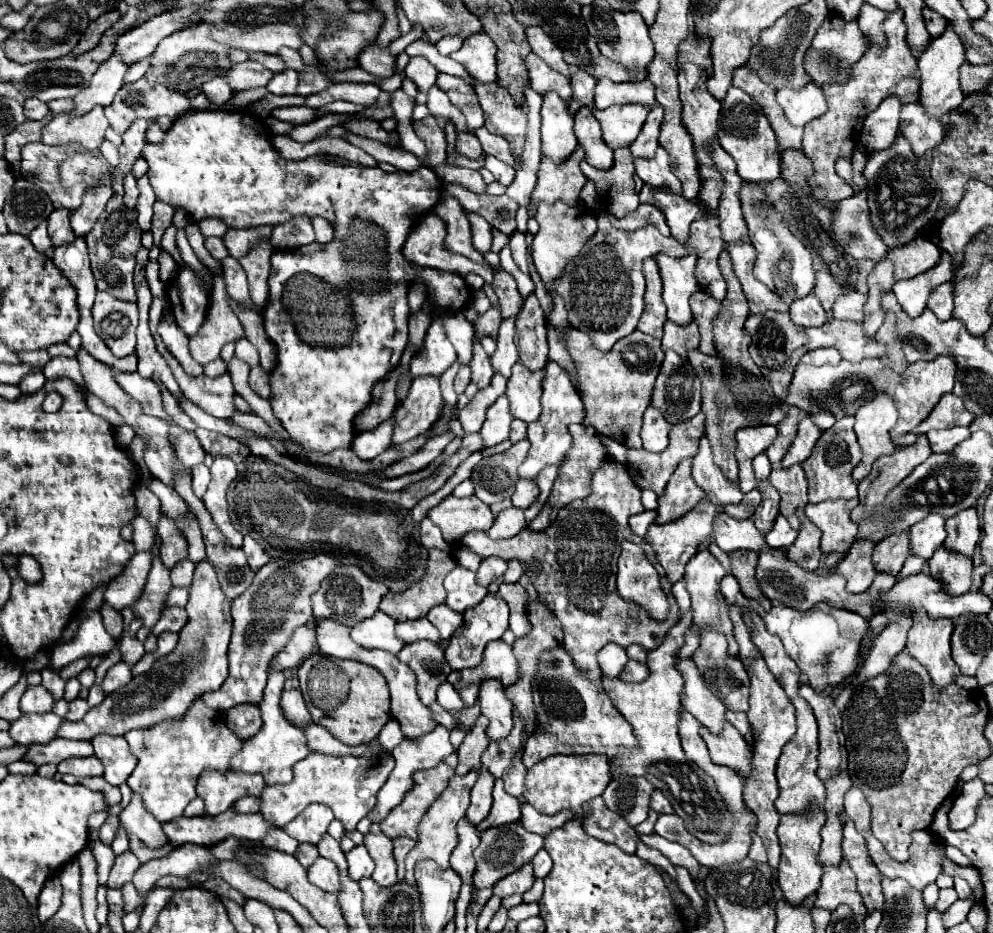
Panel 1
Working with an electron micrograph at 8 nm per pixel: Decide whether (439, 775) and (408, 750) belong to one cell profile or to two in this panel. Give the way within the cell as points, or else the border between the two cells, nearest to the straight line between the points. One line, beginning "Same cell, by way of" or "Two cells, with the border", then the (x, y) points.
Two cells, with the border (379, 823), (393, 809), (396, 809), (396, 806), (399, 806), (410, 793), (410, 790), (415, 787), (415, 773), (429, 770), (443, 763)

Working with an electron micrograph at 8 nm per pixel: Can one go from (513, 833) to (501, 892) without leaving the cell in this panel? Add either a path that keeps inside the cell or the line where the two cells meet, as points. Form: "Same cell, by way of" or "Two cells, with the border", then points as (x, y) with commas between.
Two cells, with the border (492, 888), (496, 885), (496, 882), (499, 882), (502, 878), (505, 878), (508, 874), (512, 874), (512, 872), (519, 870), (524, 864), (531, 863)

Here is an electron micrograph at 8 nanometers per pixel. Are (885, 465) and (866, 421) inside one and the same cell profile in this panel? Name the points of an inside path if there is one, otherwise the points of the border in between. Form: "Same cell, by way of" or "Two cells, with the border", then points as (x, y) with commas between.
Two cells, with the border (857, 485), (872, 471), (874, 462), (880, 456), (893, 454), (897, 447)

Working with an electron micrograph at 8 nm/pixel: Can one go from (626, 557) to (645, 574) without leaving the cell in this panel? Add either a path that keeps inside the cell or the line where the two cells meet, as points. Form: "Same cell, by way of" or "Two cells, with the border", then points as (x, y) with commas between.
Same cell, by way of (633, 570)

